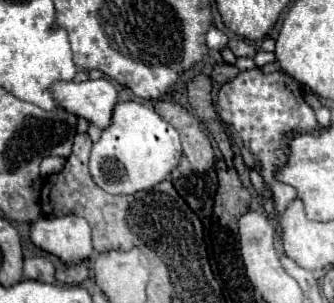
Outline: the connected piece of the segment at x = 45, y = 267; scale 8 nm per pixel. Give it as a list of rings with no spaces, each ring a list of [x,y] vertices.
[[[27,257],[25,267],[23,267],[23,277],[45,281],[45,283],[55,283],[55,267],[45,257]]]

